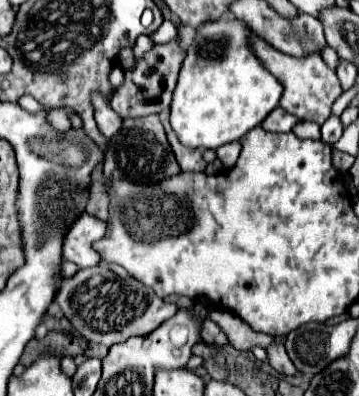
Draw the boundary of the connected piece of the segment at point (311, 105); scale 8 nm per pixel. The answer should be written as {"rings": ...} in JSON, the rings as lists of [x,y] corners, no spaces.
{"rings":[[[259,37],[251,39],[251,47],[253,47],[255,55],[263,59],[263,65],[283,85],[283,97],[281,97],[279,105],[287,113],[297,115],[297,119],[311,119],[311,121],[317,121],[319,125],[323,125],[329,119],[329,115],[331,115],[333,101],[343,91],[341,91],[341,85],[339,85],[339,79],[337,79],[335,71],[325,65],[321,55],[311,55],[311,57],[305,57],[305,59],[297,59],[297,57],[291,57],[291,55],[285,55],[285,53],[273,49],[269,43],[265,43]]]}

